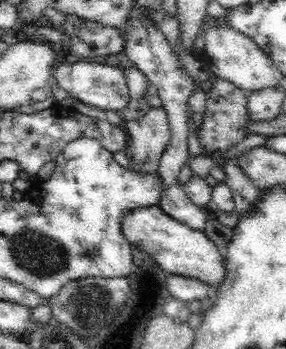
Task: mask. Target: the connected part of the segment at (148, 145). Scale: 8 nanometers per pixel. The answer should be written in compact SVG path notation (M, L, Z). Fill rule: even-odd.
M152 107L138 118L124 119L133 140L134 172L159 174L159 160L170 141L170 125L164 107Z

